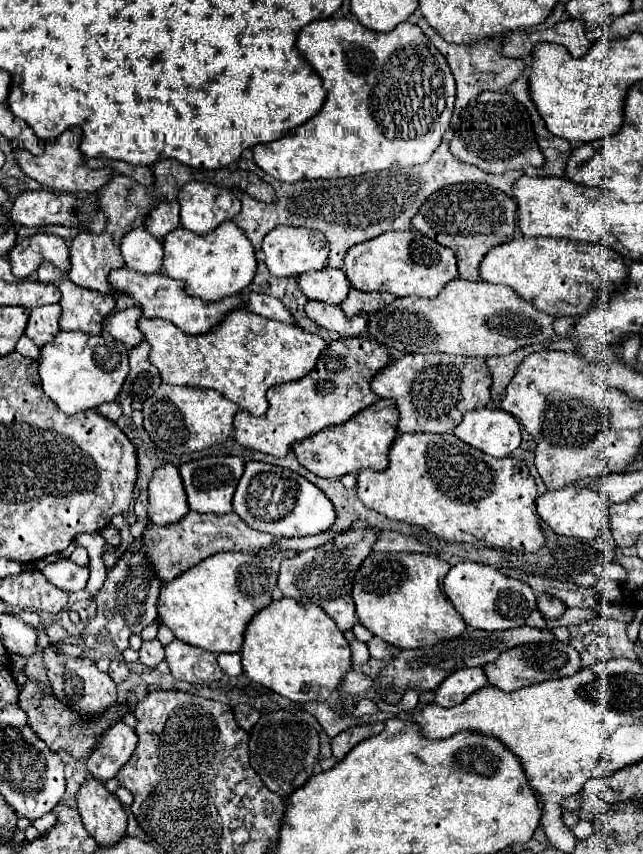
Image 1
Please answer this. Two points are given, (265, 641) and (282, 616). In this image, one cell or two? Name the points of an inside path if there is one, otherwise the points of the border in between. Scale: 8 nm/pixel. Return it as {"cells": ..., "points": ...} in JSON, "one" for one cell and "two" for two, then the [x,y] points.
{"cells":"one","points":[[266,625]]}

